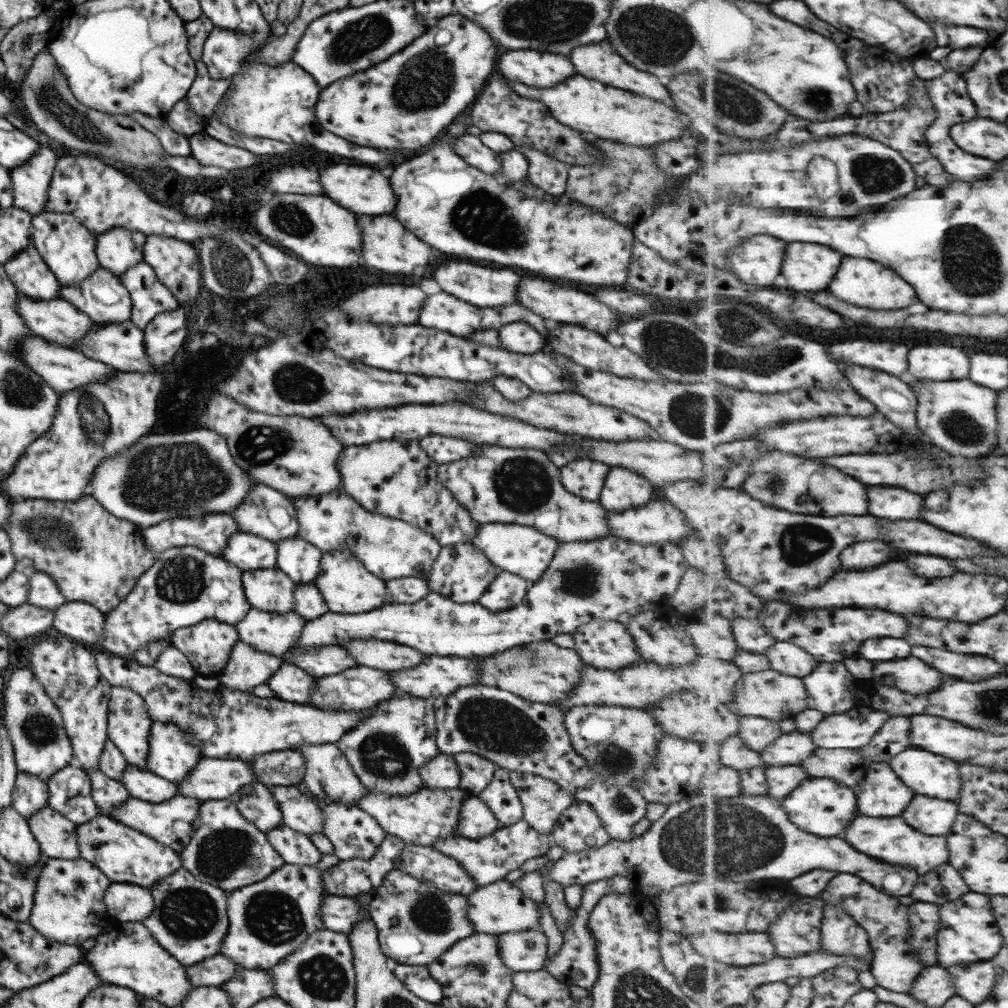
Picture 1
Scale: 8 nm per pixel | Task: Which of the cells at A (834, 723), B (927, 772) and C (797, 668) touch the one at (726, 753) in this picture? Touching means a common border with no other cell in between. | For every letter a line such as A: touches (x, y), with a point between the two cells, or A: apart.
A: apart
B: apart
C: apart

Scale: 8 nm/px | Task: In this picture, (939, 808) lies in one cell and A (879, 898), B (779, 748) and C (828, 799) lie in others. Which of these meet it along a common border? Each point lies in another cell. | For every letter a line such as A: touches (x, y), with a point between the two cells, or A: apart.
A: apart
B: apart
C: apart

